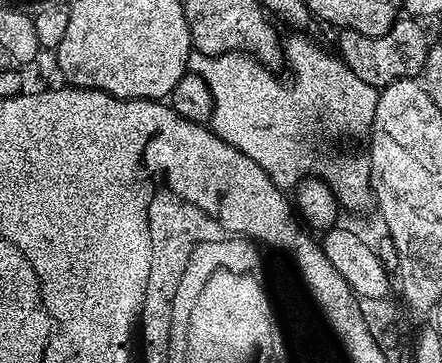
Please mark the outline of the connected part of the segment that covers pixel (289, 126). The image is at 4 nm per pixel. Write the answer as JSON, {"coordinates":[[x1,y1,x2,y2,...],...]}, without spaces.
{"coordinates":[[293,33,290,39,286,38,283,43,283,55,287,60,287,67,293,70,293,83,285,84,280,83,276,79,274,72,270,68,262,65,260,61,254,56,247,55,243,51,232,51,231,53,223,53,222,55,198,55,196,53,190,54,188,70,192,74,199,76,201,80,207,85,207,89,211,93,213,98,213,121,211,129,219,136,223,141,227,141,227,145,235,145,235,149,239,149,239,153,243,153,247,157,251,157,253,163,259,165,259,169,263,173,269,175,271,181,275,181,275,185,282,189,296,188,297,184,302,179,312,176,315,172,316,178,325,180,325,184,333,191,333,196,337,198,338,204,342,208,345,207,349,211,357,211,360,207,365,207,374,202,373,187,369,184,369,165,364,158,361,159,357,155,352,155,351,152,345,151,340,155,339,152,333,151,333,147,329,143,333,143,337,138,345,139,348,135,361,135,364,136,368,132,369,128,373,125,373,118,375,117,375,105,377,104,377,97,379,94,378,88,367,85,367,81,361,80,359,77,355,77,355,73,351,73,351,69,341,60,332,50,324,51,321,47,316,47,309,39,304,39,304,34]]}

